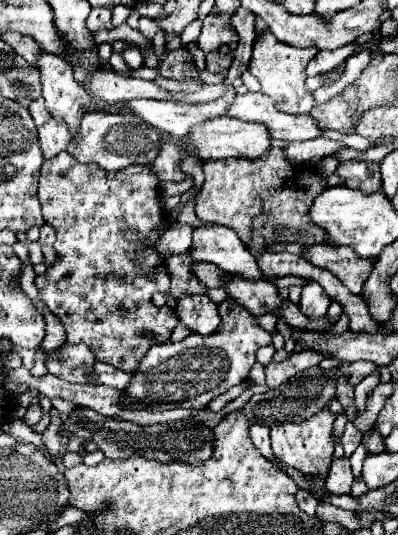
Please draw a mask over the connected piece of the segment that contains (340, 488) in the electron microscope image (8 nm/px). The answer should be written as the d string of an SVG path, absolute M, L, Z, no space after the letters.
M340 457L330 465L328 479L324 481L324 485L334 495L348 495L352 481L354 481L354 477L350 471L350 461L346 457Z

